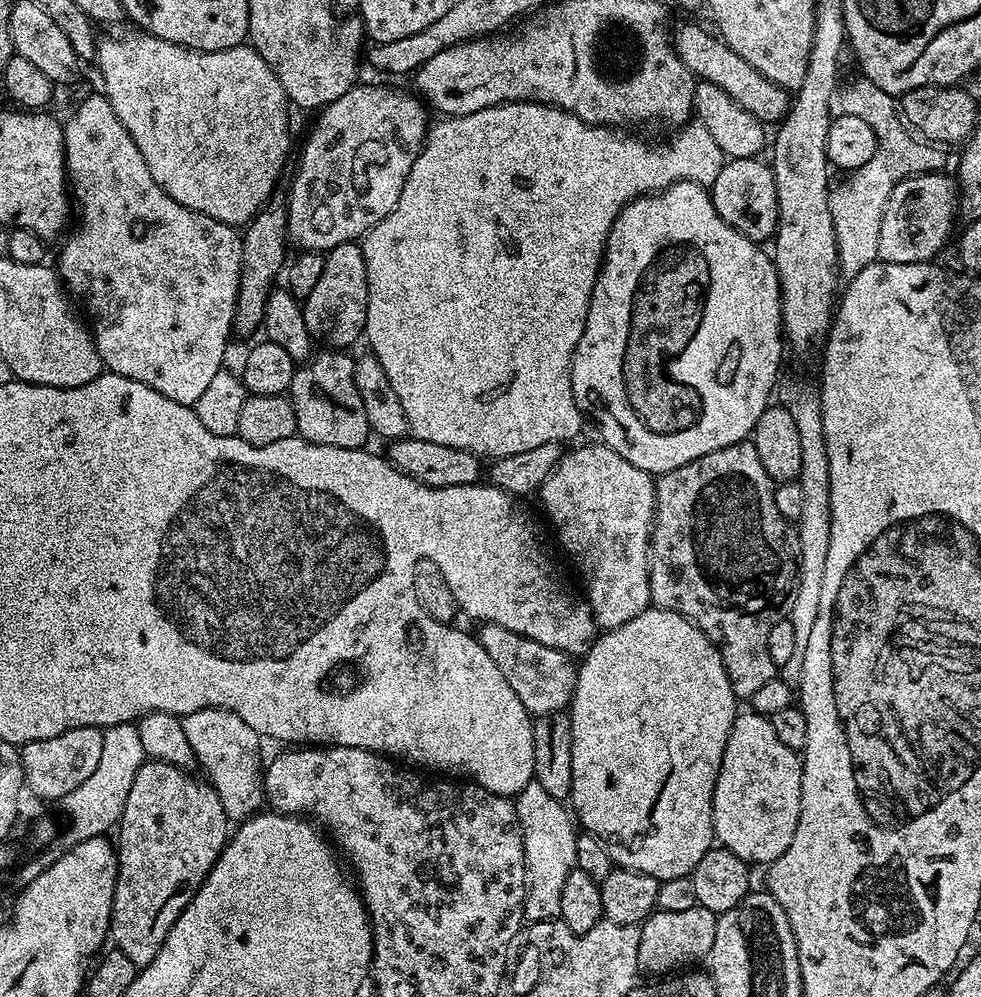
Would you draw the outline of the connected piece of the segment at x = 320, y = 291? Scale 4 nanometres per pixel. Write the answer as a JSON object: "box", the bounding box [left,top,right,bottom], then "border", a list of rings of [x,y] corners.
{"box":[302,243,368,350],"border":[[[359,243],[339,244],[328,249],[322,278],[314,285],[314,290],[302,301],[306,326],[313,337],[325,340],[325,345],[336,350],[351,349],[356,339],[361,339],[366,326],[368,309],[368,283],[366,282],[366,258]]]}

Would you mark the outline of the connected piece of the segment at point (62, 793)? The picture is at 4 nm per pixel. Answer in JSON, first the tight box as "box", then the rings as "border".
{"box":[19,726,103,800],"border":[[[78,726],[66,730],[62,734],[58,734],[54,738],[42,738],[38,742],[30,742],[23,745],[19,749],[20,761],[22,762],[22,770],[24,771],[24,783],[27,791],[32,791],[40,800],[60,800],[72,795],[74,790],[78,790],[78,786],[82,786],[82,782],[86,782],[86,778],[90,778],[90,774],[94,774],[94,770],[98,767],[98,761],[102,755],[102,738],[103,731],[99,728],[91,728],[90,726]]]}

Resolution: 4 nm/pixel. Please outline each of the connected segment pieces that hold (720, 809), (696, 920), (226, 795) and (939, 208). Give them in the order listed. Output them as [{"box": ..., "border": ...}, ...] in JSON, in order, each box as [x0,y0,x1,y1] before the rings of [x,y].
[{"box":[712,710,803,866],"border":[[[753,710],[741,711],[730,730],[730,738],[726,738],[722,766],[718,770],[718,778],[712,791],[712,825],[719,847],[738,854],[738,858],[752,866],[767,866],[778,859],[790,846],[794,830],[798,830],[803,773],[801,757],[794,750],[790,750],[790,746],[781,742],[778,734],[774,734],[771,719],[760,716]]]},{"box":[636,905,719,976],"border":[[[700,905],[689,910],[662,911],[657,909],[639,925],[636,941],[636,968],[641,974],[662,976],[707,959],[714,946],[719,917]]]},{"box":[182,708,266,822],"border":[[[225,708],[198,710],[183,717],[182,723],[190,750],[196,755],[196,764],[204,767],[203,775],[218,794],[218,802],[222,802],[222,810],[226,810],[229,821],[243,822],[261,811],[266,804],[262,760],[260,764],[262,737],[246,726],[238,714]]]},{"box":[878,170,958,264],"border":[[[925,170],[894,186],[882,217],[878,256],[885,264],[923,264],[937,259],[944,248],[958,208],[958,184],[951,175]]]}]

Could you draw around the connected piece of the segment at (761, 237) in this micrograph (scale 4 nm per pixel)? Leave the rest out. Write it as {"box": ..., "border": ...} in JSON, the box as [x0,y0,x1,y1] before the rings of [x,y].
{"box":[710,158,778,242],"border":[[[760,158],[728,160],[718,170],[718,178],[710,186],[710,195],[718,218],[746,238],[757,242],[771,241],[778,227],[778,190],[774,186],[774,174],[767,163]]]}

